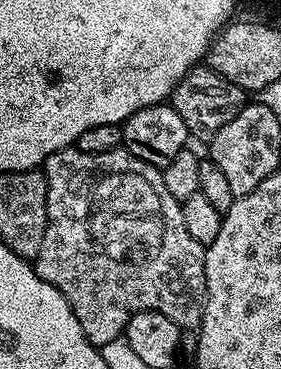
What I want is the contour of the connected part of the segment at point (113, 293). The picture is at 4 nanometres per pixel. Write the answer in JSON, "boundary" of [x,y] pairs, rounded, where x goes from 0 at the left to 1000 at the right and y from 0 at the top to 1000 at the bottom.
{"boundary":[[[263,396],[224,401],[157,434],[149,463],[171,507],[171,610],[121,724],[249,818],[313,924],[352,938],[431,919],[441,886],[495,846],[573,846],[648,894],[708,892],[733,802],[730,664],[690,656],[662,626],[644,545],[591,515],[580,463],[477,428],[438,396],[377,417],[306,417]]]}

